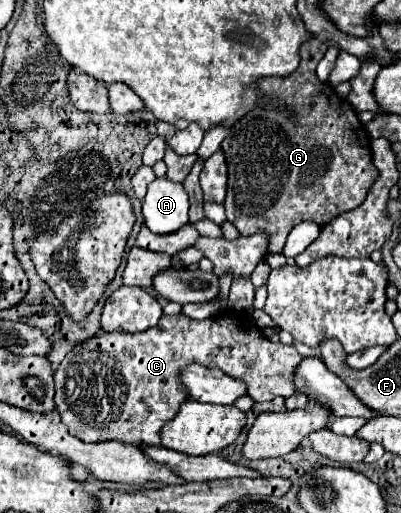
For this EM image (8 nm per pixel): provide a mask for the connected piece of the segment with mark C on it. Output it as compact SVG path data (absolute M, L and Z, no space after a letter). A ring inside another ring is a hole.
M183 313L163 315L155 327L141 335L125 335L123 331L95 335L65 355L55 371L55 405L73 435L85 443L119 441L135 447L161 447L161 427L177 415L181 403L189 399L185 387L181 387L181 367L189 363L201 363L205 367L217 367L223 373L245 381L249 397L253 401L273 401L275 397L289 397L297 393L295 373L301 363L301 355L293 345L273 343L263 331L243 313L215 315L203 321L189 319Z

